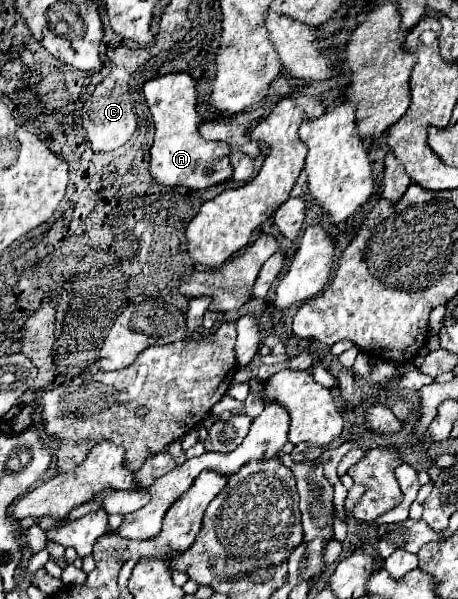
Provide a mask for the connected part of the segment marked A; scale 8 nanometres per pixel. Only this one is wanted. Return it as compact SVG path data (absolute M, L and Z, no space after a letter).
M165 74L151 78L143 84L143 94L155 122L155 138L151 146L149 174L163 186L185 186L191 190L203 190L219 184L231 176L229 146L223 142L209 142L201 138L197 126L201 118L195 110L195 82L189 74Z

